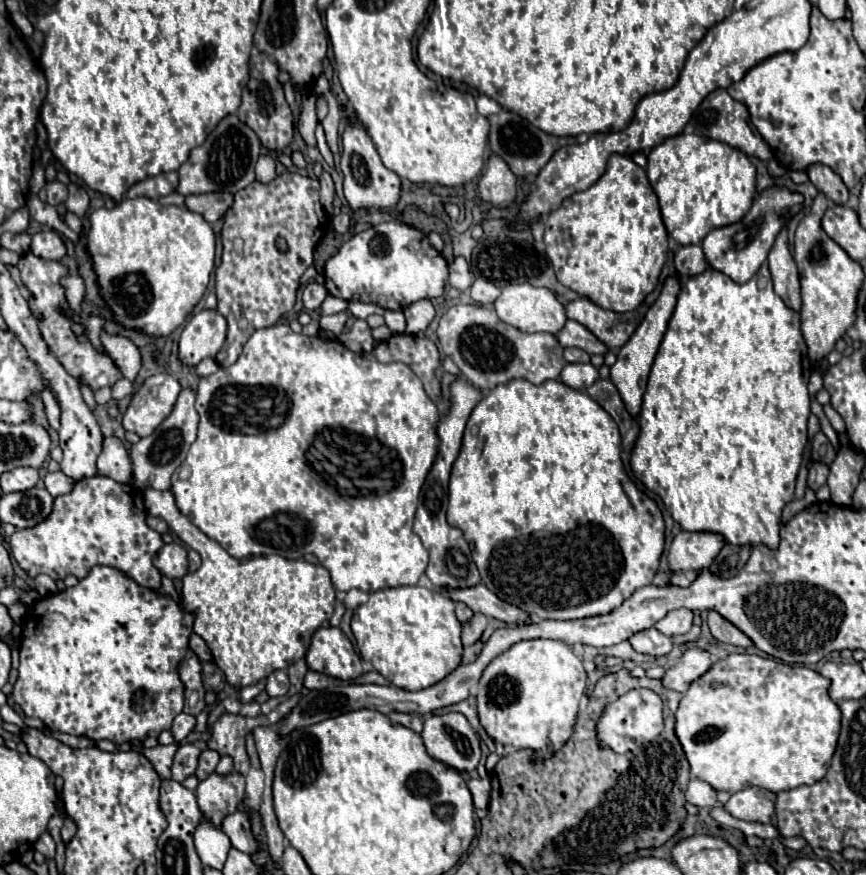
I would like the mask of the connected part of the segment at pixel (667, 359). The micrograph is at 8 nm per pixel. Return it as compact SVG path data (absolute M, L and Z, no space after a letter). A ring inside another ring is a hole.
M761 264L759 272L745 284L735 284L729 276L719 270L707 268L705 272L691 276L677 296L677 306L673 318L669 320L667 332L651 366L647 390L643 394L643 404L639 412L639 438L631 452L631 470L633 474L655 494L663 498L675 522L681 524L683 530L689 532L719 532L725 536L727 544L759 544L765 542L769 548L777 548L779 544L779 522L781 510L787 502L793 500L793 488L797 480L797 472L803 460L803 448L807 444L807 418L811 414L809 408L809 376L812 363L807 360L805 340L801 336L799 312L785 306L785 302L775 294L771 274L767 264Z

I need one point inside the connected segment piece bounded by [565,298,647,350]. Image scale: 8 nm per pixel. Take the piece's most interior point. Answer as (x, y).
(613, 329)

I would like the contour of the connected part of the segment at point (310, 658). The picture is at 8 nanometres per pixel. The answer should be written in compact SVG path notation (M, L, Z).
M329 624L317 628L311 636L305 660L311 670L339 680L353 680L363 674L361 658L351 640L341 632L341 628Z

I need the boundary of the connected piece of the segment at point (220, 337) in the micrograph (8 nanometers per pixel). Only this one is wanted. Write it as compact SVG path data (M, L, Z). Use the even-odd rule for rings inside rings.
M217 310L193 314L179 338L179 360L185 366L197 366L203 358L213 358L225 342L227 324Z

